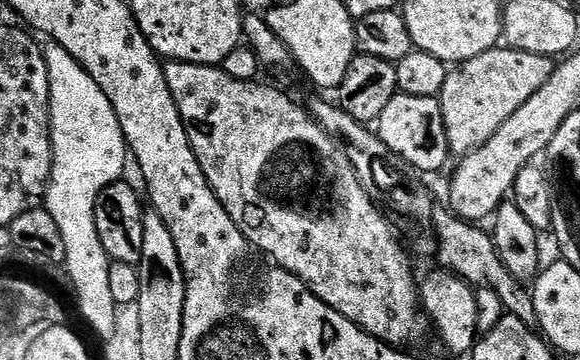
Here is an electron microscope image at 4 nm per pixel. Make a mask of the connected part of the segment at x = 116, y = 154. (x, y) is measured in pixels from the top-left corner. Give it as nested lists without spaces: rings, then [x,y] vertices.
[[[56,44],[44,47],[47,76],[49,77],[49,131],[53,141],[53,177],[49,183],[49,190],[45,194],[44,209],[51,212],[55,224],[59,224],[59,233],[63,235],[65,261],[63,269],[69,273],[69,282],[77,293],[77,306],[82,316],[95,330],[103,342],[114,341],[117,334],[117,313],[119,307],[111,297],[111,287],[107,272],[111,259],[103,248],[99,238],[99,231],[95,224],[96,201],[99,194],[113,182],[122,181],[127,159],[127,147],[123,128],[119,128],[119,116],[115,116],[115,108],[111,108],[111,100],[103,96],[99,84],[91,80],[91,76],[67,52],[67,48]]]

